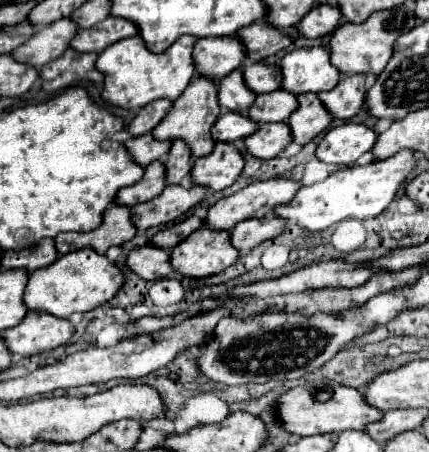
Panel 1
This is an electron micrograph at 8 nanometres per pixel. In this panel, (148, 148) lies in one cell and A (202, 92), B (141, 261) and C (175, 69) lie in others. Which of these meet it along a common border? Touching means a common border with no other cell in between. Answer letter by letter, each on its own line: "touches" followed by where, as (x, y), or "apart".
A: touches (159, 140)
B: apart
C: apart

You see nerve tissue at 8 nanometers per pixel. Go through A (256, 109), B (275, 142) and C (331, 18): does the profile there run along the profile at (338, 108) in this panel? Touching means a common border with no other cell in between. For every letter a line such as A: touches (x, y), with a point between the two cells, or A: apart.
A: apart
B: apart
C: apart

